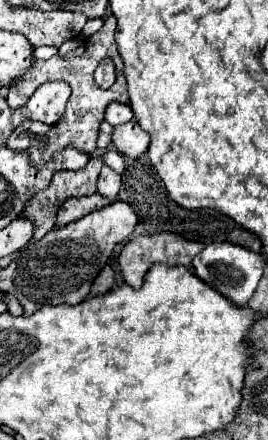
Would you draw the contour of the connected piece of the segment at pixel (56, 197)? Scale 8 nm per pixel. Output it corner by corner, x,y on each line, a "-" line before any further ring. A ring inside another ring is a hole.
92,156
86,168
80,170
62,170
52,176
50,186
44,192
38,192
24,208
24,216
34,222
32,241
36,242
54,228
56,212
68,198
90,196
96,192
96,180
102,168
102,160

